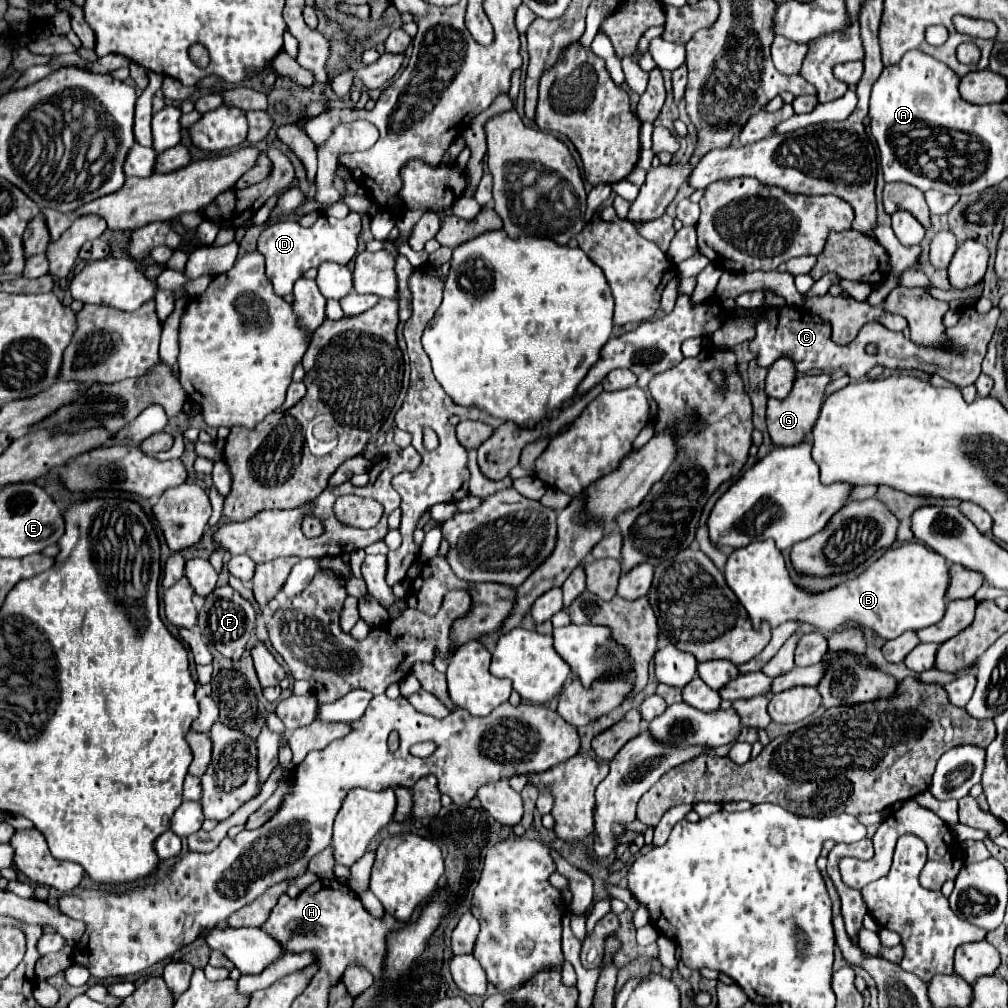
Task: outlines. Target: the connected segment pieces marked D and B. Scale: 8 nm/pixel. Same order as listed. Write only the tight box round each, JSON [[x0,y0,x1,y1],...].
[[256,212,362,296],[724,540,948,640]]

